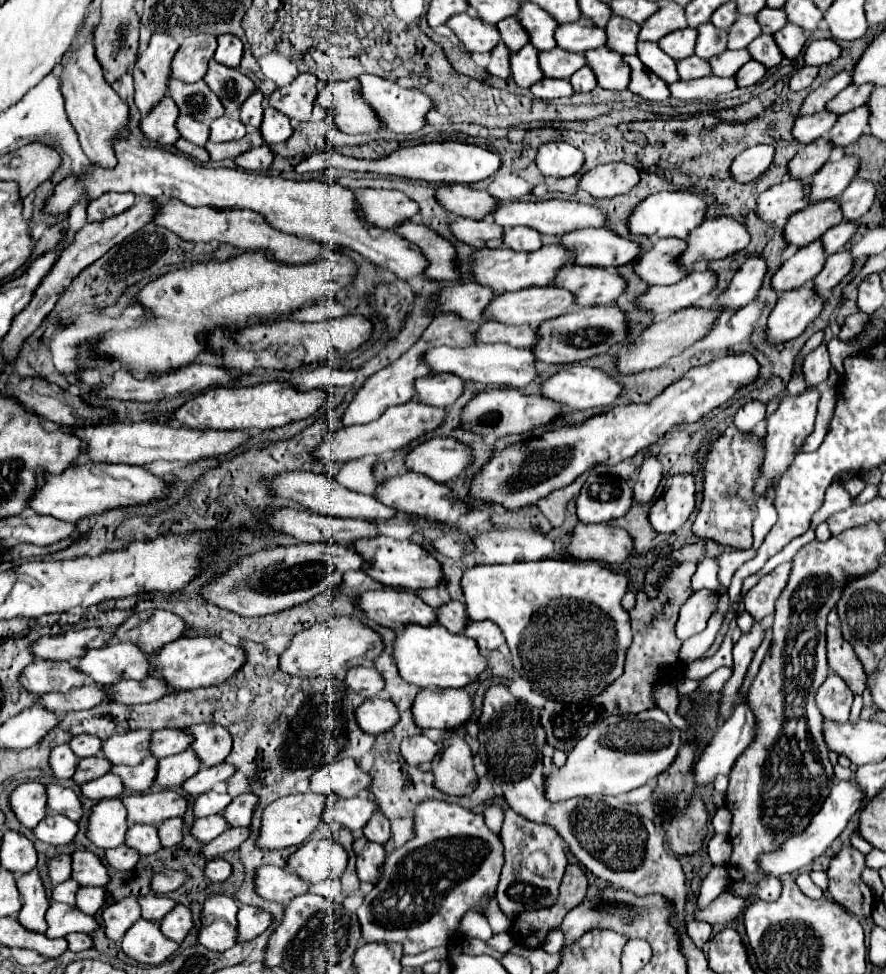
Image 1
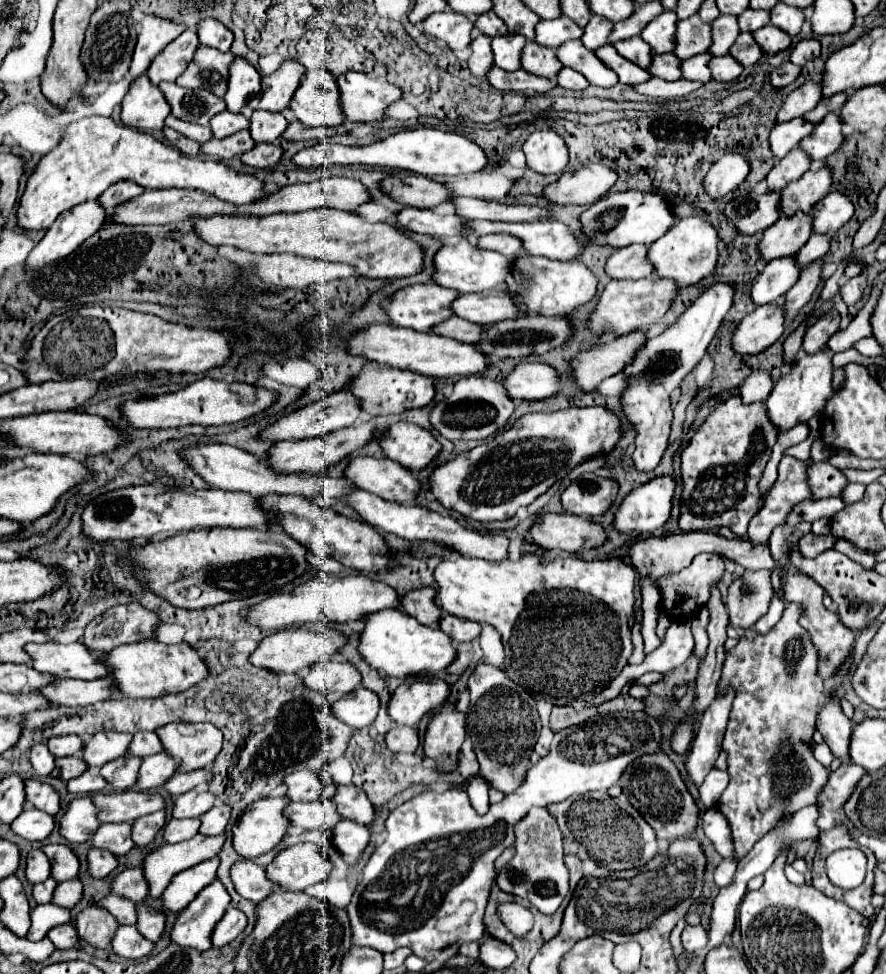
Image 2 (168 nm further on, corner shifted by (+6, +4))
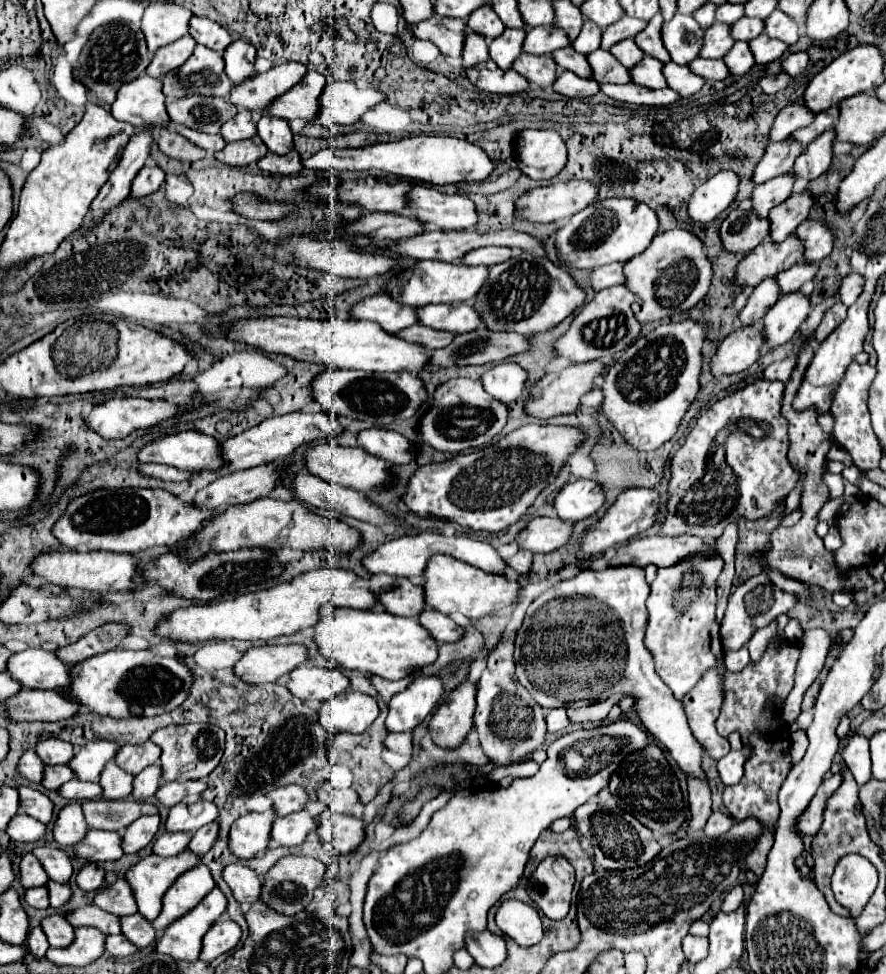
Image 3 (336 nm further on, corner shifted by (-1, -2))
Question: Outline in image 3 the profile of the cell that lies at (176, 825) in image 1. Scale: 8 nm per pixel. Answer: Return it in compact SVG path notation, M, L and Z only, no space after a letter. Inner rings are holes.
M142 815L138 821L134 821L122 837L124 853L138 853L140 849L144 849L154 839L158 827L160 815Z

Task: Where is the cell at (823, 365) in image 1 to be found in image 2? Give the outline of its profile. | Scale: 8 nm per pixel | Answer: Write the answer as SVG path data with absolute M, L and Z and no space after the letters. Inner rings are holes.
M831 307L825 315L821 315L811 327L807 327L803 337L803 351L805 353L821 351L827 345L829 337L839 329L839 321L841 321L841 315L835 307Z

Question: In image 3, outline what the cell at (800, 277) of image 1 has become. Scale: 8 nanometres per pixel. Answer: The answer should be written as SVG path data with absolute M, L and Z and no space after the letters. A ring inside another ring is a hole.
M768 277L766 281L762 281L754 289L754 293L748 299L748 305L740 313L742 325L754 325L754 323L762 321L762 317L766 315L770 305L774 305L780 297L782 297L782 289L778 289L776 277Z

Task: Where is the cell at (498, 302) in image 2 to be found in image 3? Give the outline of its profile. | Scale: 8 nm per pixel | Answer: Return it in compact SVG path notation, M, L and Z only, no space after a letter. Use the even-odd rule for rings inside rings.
M468 301L420 307L418 319L420 325L428 325L432 329L444 329L450 333L468 333L482 325L478 313L474 313L474 305Z

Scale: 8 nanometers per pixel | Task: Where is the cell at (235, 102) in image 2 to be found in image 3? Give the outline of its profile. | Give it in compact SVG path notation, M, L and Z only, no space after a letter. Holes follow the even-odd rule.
M236 39L226 51L224 51L224 61L226 61L226 75L230 77L230 81L234 85L240 85L242 81L246 81L246 77L254 77L256 69L254 69L254 55L256 49L242 41Z

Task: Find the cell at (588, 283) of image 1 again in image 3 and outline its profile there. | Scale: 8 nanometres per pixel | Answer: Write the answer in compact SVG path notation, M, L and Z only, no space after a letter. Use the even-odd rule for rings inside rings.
M520 253L518 257L490 267L488 281L474 299L474 309L480 313L484 327L492 331L536 335L556 327L584 303L586 289L578 285L564 267L554 265L548 257Z

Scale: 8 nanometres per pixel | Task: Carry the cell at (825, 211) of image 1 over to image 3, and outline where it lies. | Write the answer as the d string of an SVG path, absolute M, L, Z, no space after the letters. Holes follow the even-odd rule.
M790 235L786 241L774 245L766 239L754 251L750 251L738 265L736 283L740 285L758 285L766 277L774 277L790 269L796 261L802 259L802 241Z

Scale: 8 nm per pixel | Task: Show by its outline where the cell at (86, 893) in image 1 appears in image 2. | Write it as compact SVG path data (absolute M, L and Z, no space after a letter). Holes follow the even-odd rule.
M77 879L63 881L63 883L57 883L51 903L59 905L59 907L65 907L65 909L71 909L71 907L77 905L81 895L83 895L83 885Z

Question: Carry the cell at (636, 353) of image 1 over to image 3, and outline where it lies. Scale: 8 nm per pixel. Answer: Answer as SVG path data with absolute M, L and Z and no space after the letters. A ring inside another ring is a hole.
M586 361L586 363L572 363L564 367L562 371L548 373L542 377L540 383L534 385L532 397L526 403L526 413L534 415L538 419L548 419L554 415L564 415L564 413L574 413L580 405L580 399L594 387L598 377L606 375L606 365L602 361Z

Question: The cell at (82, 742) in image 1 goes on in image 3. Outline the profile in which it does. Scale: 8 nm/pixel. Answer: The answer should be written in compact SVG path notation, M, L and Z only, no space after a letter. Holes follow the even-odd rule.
M46 739L36 745L36 753L46 765L62 765L74 757L74 747L60 739Z

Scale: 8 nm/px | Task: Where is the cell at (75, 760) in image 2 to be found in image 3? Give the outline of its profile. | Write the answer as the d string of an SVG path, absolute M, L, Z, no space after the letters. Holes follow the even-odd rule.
M52 765L52 767L46 767L42 785L46 789L60 789L64 783L68 783L74 777L76 775L74 775L74 771L68 765Z

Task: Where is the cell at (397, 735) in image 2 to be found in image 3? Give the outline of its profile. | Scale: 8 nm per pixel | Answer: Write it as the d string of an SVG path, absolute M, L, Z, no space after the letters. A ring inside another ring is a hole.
M388 733L384 745L390 751L402 753L402 755L412 755L414 743L412 743L412 733Z

